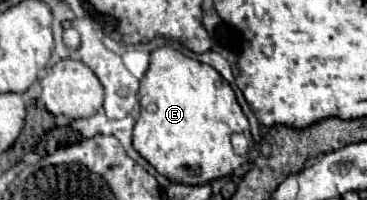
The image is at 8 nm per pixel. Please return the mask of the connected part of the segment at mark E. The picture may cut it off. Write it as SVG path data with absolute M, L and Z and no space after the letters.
M165 44L161 48L155 48L151 52L149 68L141 80L139 88L139 100L141 100L141 116L135 122L133 132L133 148L165 178L171 182L181 184L205 184L215 178L231 174L235 168L243 164L243 156L235 154L231 146L231 134L243 132L249 136L249 122L237 104L235 92L223 78L219 78L217 70L211 70L211 66L203 66L197 60L191 60L183 56L173 46Z

